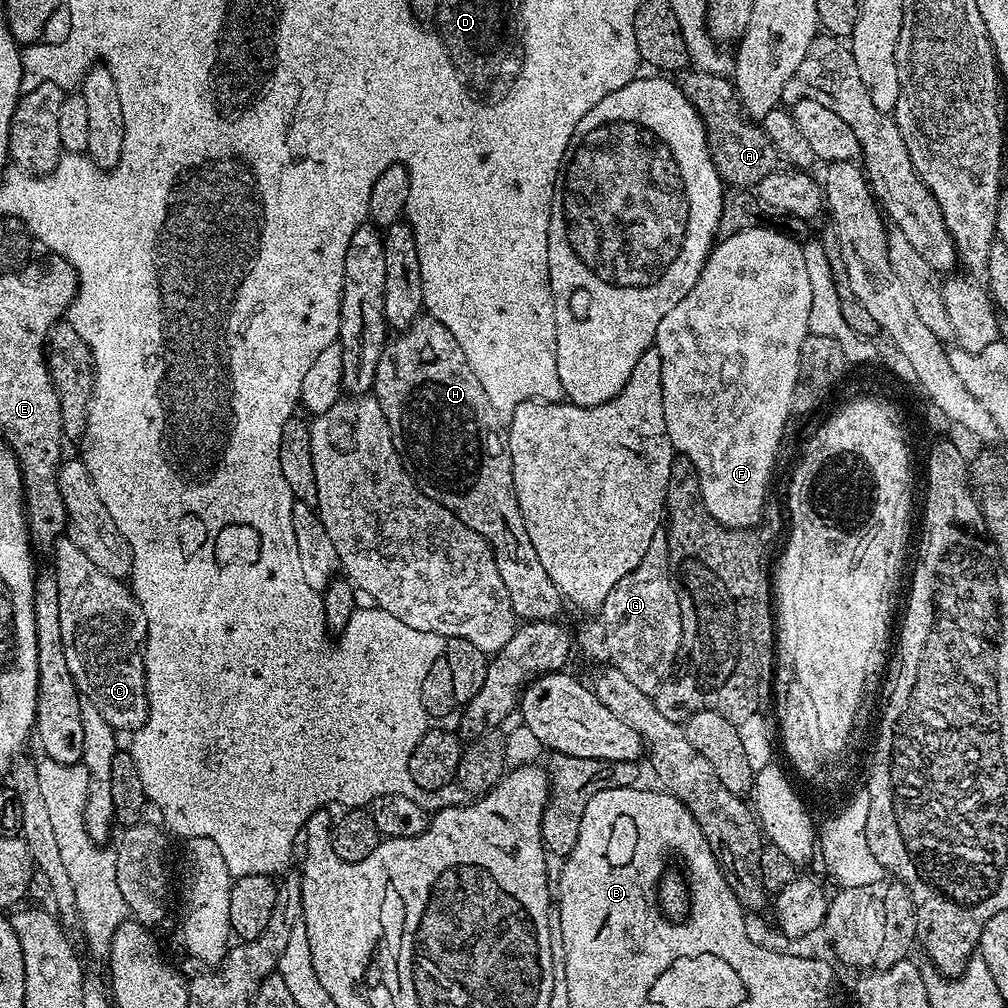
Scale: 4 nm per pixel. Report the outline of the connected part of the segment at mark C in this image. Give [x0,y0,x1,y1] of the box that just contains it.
[52,539,148,733]

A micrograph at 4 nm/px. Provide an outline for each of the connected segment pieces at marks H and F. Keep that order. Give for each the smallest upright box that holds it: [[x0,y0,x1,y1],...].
[[372,314,566,621],[654,226,810,530]]

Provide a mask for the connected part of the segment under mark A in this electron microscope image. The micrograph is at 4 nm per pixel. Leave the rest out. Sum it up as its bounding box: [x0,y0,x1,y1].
[678,70,782,190]

